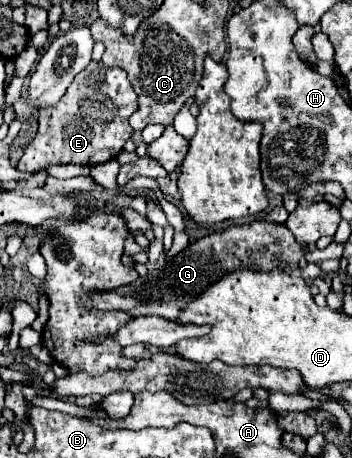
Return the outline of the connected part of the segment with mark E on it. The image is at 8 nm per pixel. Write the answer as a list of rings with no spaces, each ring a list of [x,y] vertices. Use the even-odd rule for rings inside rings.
[[[90,62],[86,70],[82,70],[74,82],[68,86],[64,98],[48,108],[40,110],[38,114],[38,134],[36,138],[26,146],[20,162],[16,164],[18,172],[38,172],[46,170],[52,164],[84,164],[84,166],[96,166],[108,160],[114,160],[118,152],[124,148],[124,142],[130,140],[132,128],[128,124],[128,118],[138,108],[138,96],[132,88],[132,84],[126,78],[126,70],[122,68],[106,68],[102,62]]]

